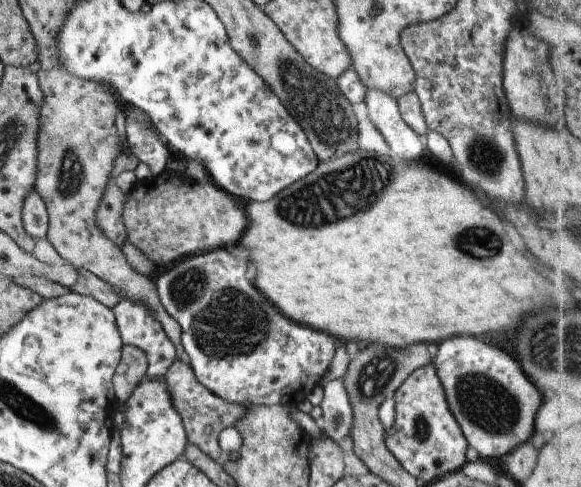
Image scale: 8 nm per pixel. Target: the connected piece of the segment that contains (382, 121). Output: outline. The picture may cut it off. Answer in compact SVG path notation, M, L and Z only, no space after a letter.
M368 89L363 98L368 118L386 138L390 150L398 160L422 162L424 138L414 134L400 116L397 100L378 89Z

